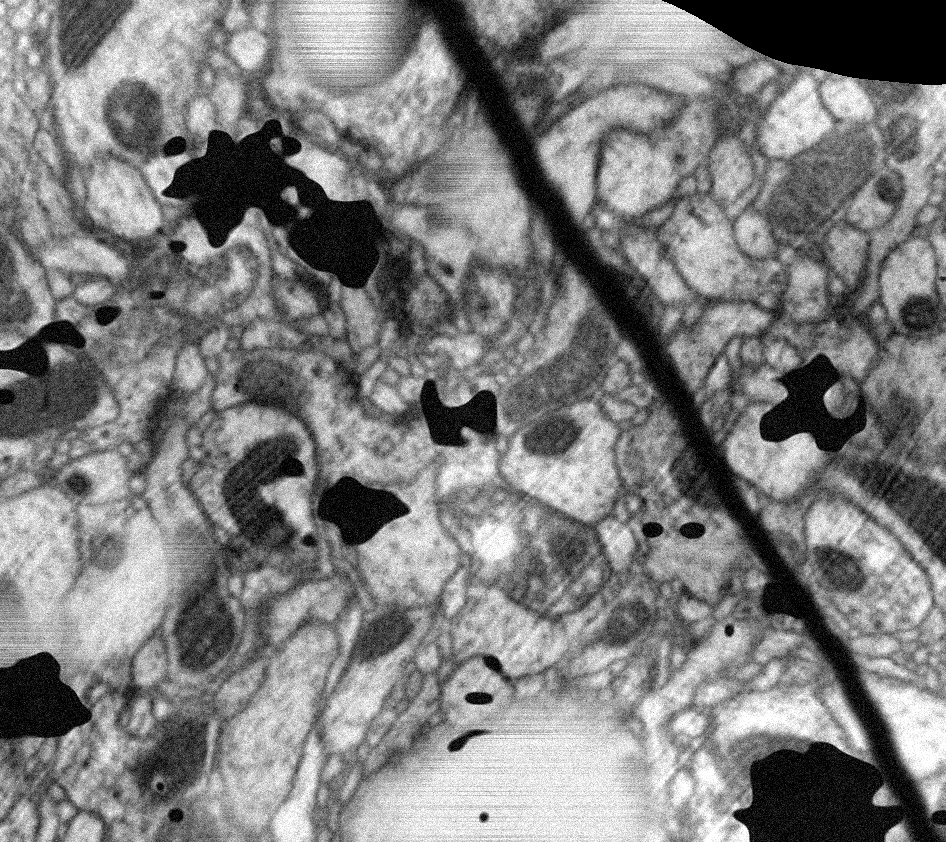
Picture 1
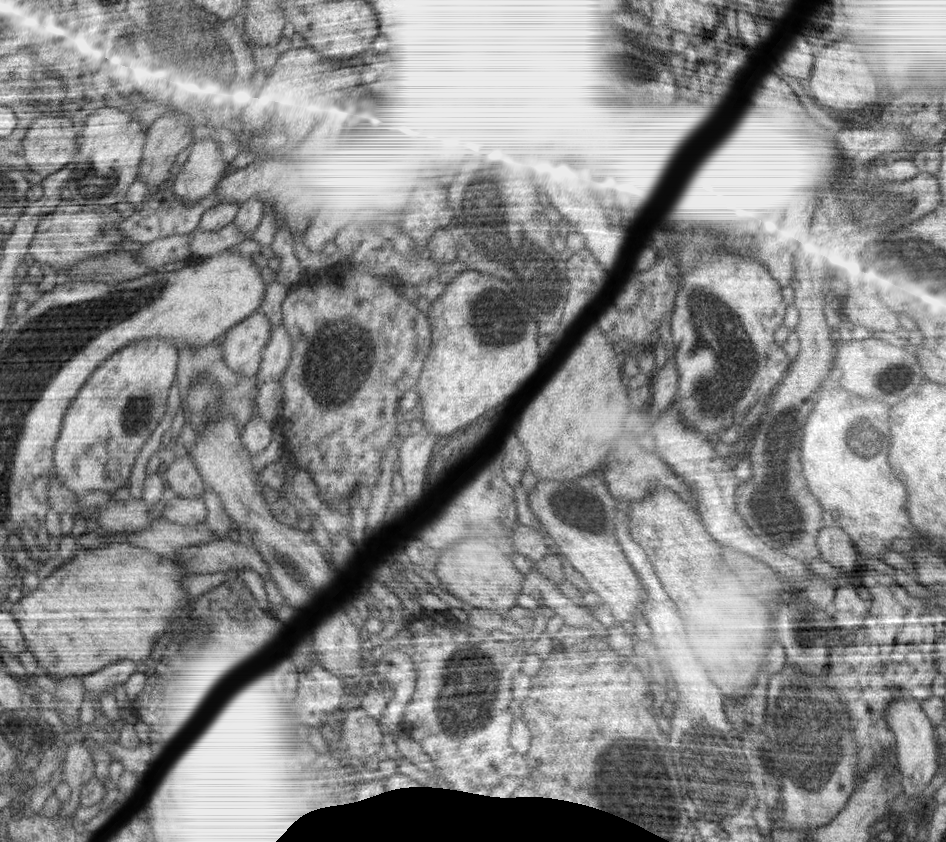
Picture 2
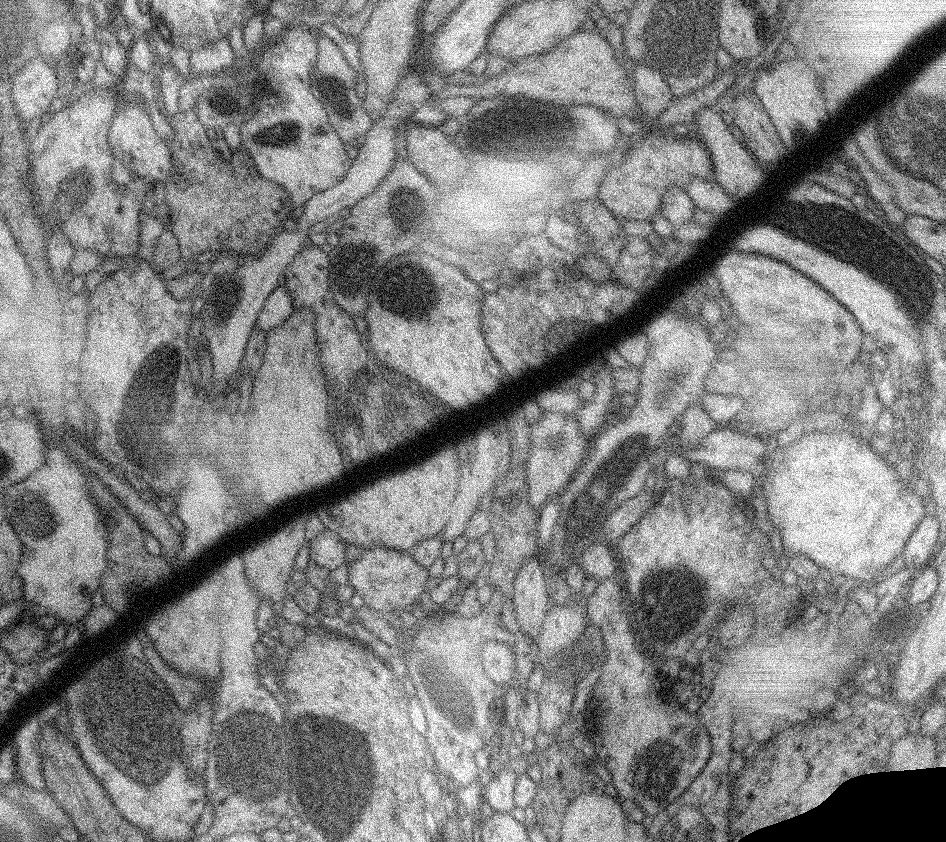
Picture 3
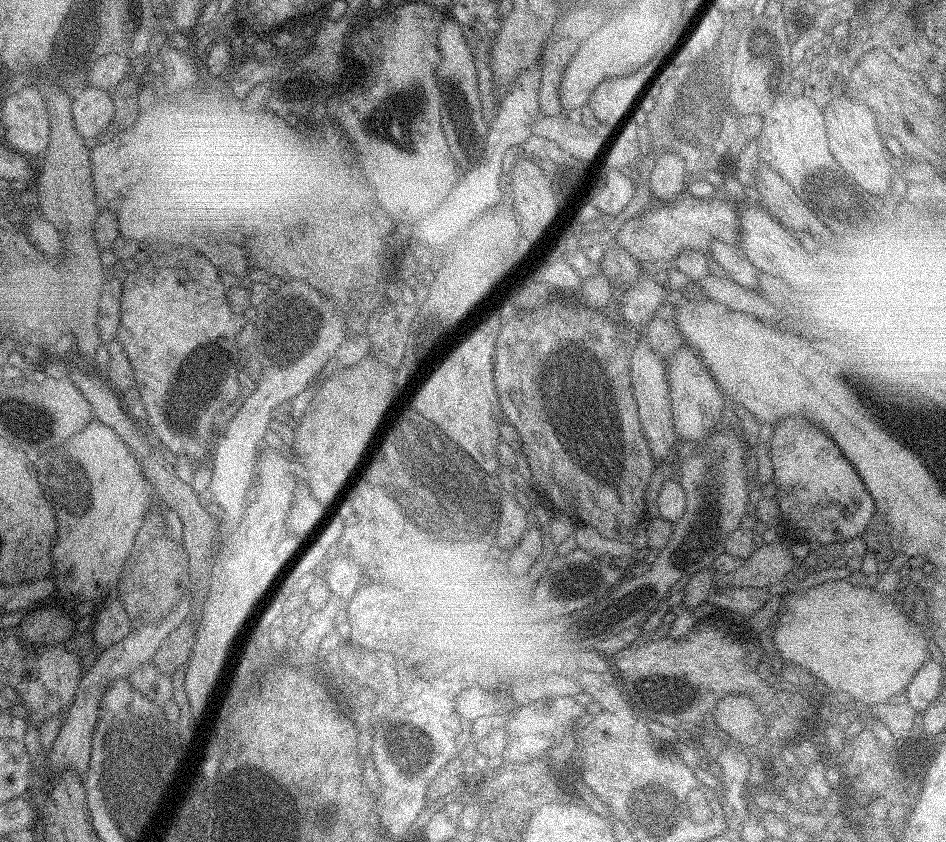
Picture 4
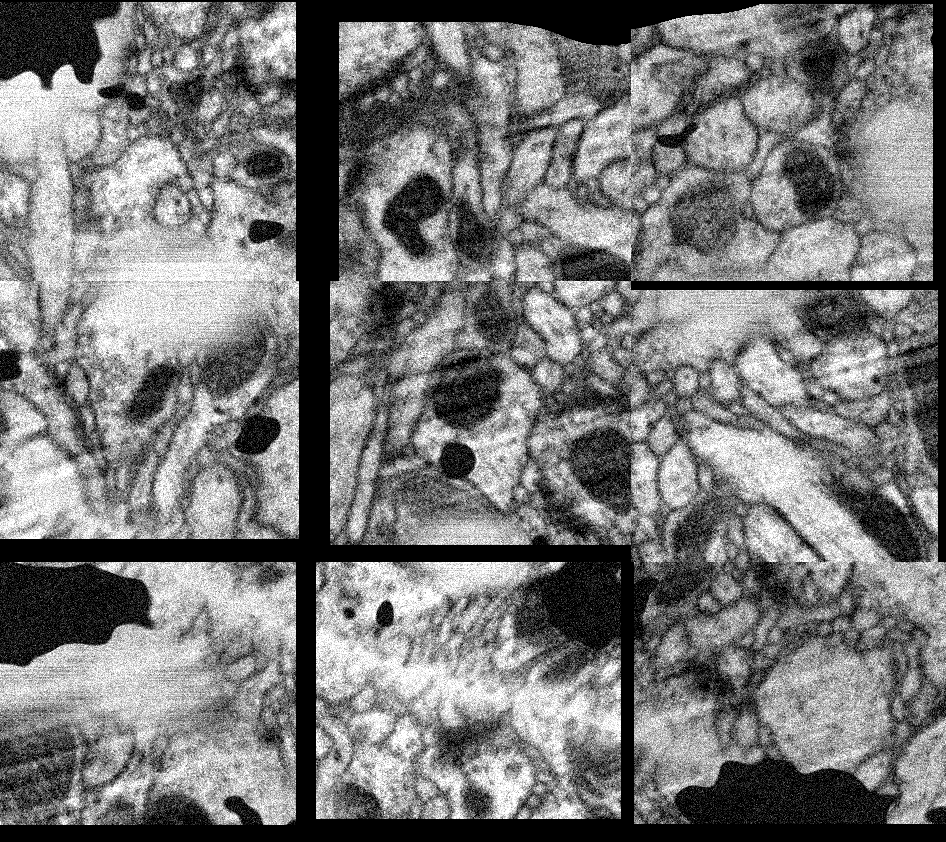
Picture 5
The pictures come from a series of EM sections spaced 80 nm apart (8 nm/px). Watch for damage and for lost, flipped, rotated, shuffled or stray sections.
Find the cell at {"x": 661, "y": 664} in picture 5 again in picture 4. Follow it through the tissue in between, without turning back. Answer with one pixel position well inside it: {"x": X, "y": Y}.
{"x": 698, "y": 589}

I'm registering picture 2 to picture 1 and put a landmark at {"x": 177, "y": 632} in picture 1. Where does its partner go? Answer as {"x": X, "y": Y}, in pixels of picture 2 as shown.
{"x": 805, "y": 513}

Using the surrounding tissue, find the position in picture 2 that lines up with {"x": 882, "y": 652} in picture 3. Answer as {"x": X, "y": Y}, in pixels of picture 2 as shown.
{"x": 41, "y": 762}

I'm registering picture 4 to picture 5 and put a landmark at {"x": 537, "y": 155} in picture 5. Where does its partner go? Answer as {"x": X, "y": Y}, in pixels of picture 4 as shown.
{"x": 534, "y": 76}

